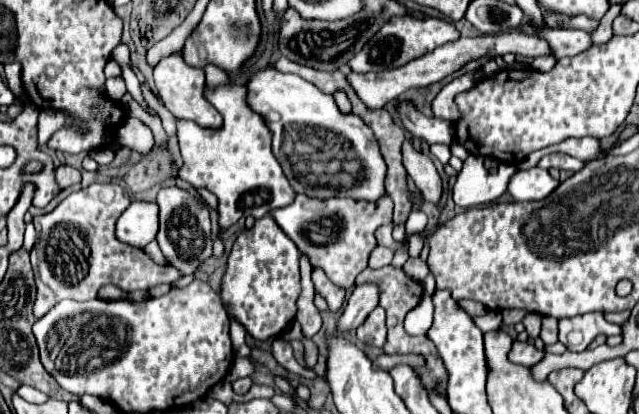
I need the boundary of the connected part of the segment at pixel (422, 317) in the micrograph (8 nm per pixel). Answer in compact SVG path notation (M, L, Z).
M428 274L428 278L422 282L424 284L424 296L422 302L406 314L404 320L404 328L410 336L424 336L430 326L432 326L432 294L434 294L434 278L432 274Z

